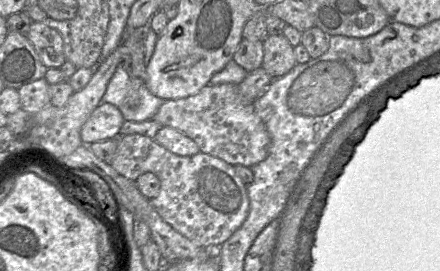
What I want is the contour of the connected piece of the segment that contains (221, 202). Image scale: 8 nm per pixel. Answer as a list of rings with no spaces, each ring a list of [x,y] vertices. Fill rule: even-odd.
[[[140,134],[120,135],[113,156],[112,167],[124,177],[135,181],[144,173],[153,173],[160,180],[160,191],[150,202],[160,217],[191,242],[206,249],[217,249],[244,222],[249,211],[247,185],[236,174],[234,166],[218,157],[199,152],[193,156],[179,156]]]

